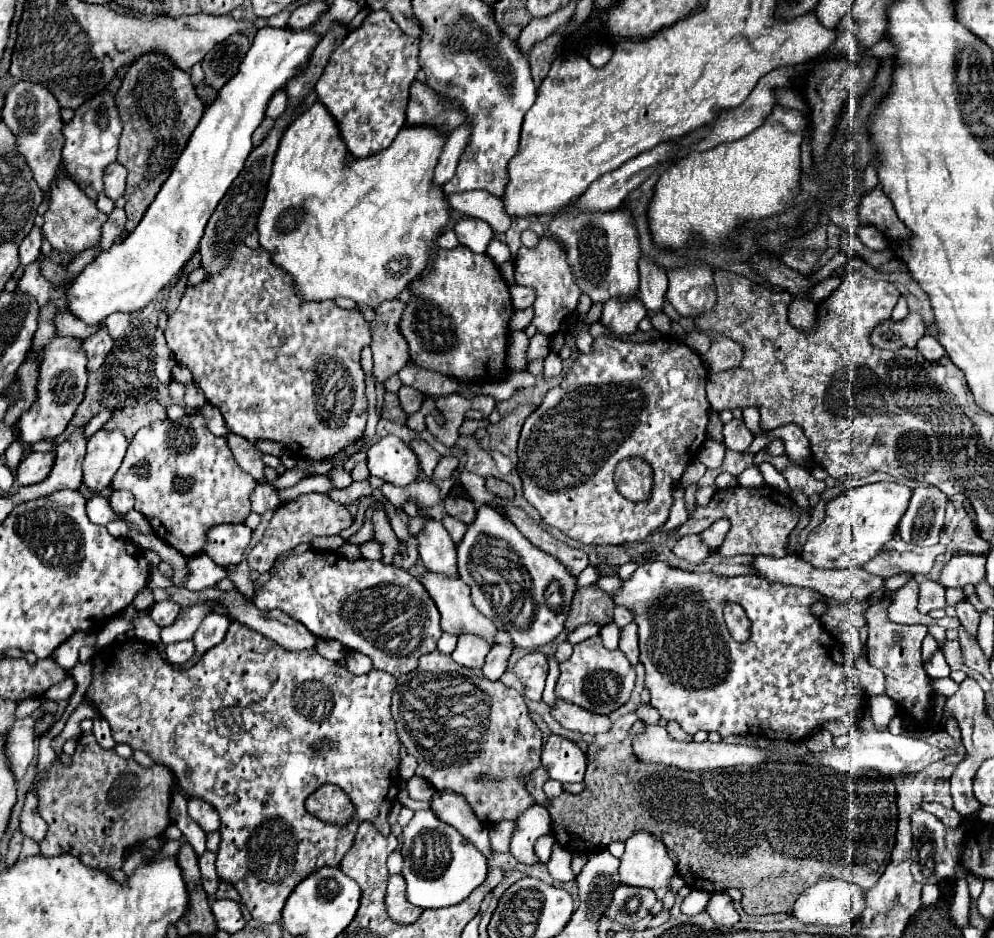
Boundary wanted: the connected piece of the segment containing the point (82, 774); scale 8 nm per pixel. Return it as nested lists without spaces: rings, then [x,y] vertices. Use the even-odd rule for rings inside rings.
[[[81,734],[77,740],[77,750],[71,756],[73,762],[63,766],[61,762],[53,762],[47,778],[43,778],[37,786],[39,796],[39,814],[49,824],[49,830],[39,842],[43,856],[59,856],[73,854],[83,864],[91,868],[99,868],[111,872],[113,868],[121,868],[125,858],[125,850],[153,836],[161,836],[169,826],[169,802],[175,786],[175,776],[171,768],[165,764],[153,764],[149,768],[137,764],[133,758],[121,758],[115,750],[105,750],[95,742],[93,734]]]

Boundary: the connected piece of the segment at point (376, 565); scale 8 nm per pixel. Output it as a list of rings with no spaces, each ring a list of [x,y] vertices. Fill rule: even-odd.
[[[307,550],[303,554],[289,556],[271,570],[269,582],[257,590],[253,604],[259,610],[279,608],[287,612],[291,618],[305,624],[305,628],[317,638],[339,640],[349,650],[369,656],[375,670],[385,670],[395,678],[413,672],[419,666],[419,658],[433,652],[439,636],[443,634],[439,626],[439,610],[413,574],[393,564],[385,564],[383,560],[347,560],[341,552],[321,554],[319,550]]]

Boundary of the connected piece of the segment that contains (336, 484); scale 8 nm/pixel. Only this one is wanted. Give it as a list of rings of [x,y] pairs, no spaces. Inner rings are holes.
[[[343,464],[335,466],[335,468],[331,470],[329,478],[331,478],[333,488],[347,488],[347,486],[353,482],[353,480],[351,480],[351,474],[345,470],[345,466],[343,466]]]

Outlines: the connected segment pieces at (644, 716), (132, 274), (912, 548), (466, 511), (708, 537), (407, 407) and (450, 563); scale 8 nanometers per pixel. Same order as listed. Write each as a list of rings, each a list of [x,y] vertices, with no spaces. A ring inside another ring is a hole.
[[[639,704],[639,708],[637,708],[637,716],[645,722],[645,724],[659,724],[661,722],[661,716],[659,716],[659,712],[651,706],[651,704]]]
[[[261,28],[255,34],[253,46],[249,48],[247,56],[243,58],[243,62],[239,66],[239,74],[235,74],[219,90],[219,98],[205,110],[199,126],[195,128],[195,132],[191,134],[191,138],[187,142],[187,148],[181,152],[179,160],[173,166],[171,176],[165,180],[161,192],[157,194],[157,198],[153,200],[149,210],[145,212],[139,226],[121,244],[113,244],[107,252],[99,250],[97,256],[93,258],[93,262],[87,264],[85,270],[69,284],[67,308],[75,318],[83,320],[87,326],[97,326],[97,324],[105,322],[105,318],[109,314],[141,310],[155,298],[155,294],[163,286],[167,286],[173,278],[179,276],[185,262],[195,254],[207,220],[211,218],[217,204],[221,202],[221,198],[225,196],[225,192],[229,190],[233,180],[239,176],[247,156],[251,154],[251,150],[253,150],[251,134],[263,122],[269,98],[287,80],[293,78],[297,66],[301,66],[301,62],[307,60],[309,52],[317,44],[319,44],[319,36],[311,34],[311,30],[295,32],[289,28]]]
[[[889,540],[875,558],[863,564],[863,570],[881,578],[891,578],[901,572],[929,574],[935,558],[945,550],[946,547],[942,544],[921,547],[903,540]]]
[[[451,494],[445,498],[445,510],[447,510],[447,514],[459,518],[465,524],[471,524],[475,520],[475,512],[477,512],[475,504],[469,498],[451,496]]]
[[[721,518],[721,520],[717,520],[715,524],[711,524],[707,530],[703,530],[699,536],[701,536],[701,542],[703,542],[709,550],[715,550],[715,548],[721,546],[727,530],[729,530],[729,522],[727,522],[725,518]]]
[[[401,386],[399,398],[401,398],[401,406],[403,406],[405,414],[417,412],[421,408],[421,402],[423,402],[423,394],[419,390],[415,390],[413,386]]]
[[[429,518],[417,532],[419,556],[427,570],[441,574],[457,574],[457,546],[441,520]]]

